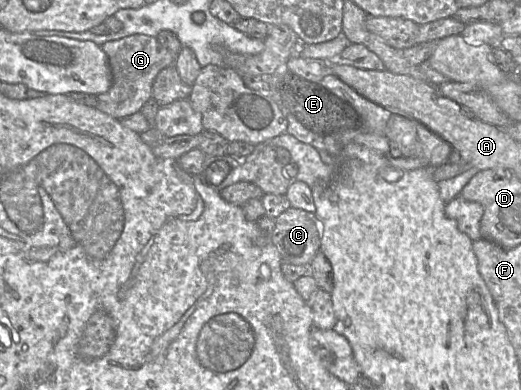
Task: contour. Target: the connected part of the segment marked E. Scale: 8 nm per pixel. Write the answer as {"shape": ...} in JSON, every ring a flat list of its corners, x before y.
{"shape":[[285,73,282,84,279,86,281,108,287,118,287,133,299,141,323,150,338,157,343,148,356,143,379,150,393,158,416,158,428,163,430,167,439,167,449,162,452,146,429,130,422,123,400,114,393,114,390,110,380,106,358,94,354,89,344,83,335,75,327,75,319,83,310,82,298,75]]}

